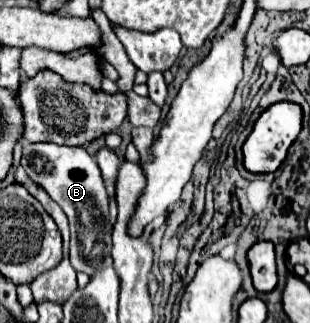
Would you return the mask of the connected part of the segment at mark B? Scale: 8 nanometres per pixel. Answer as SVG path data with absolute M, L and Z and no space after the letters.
M26 142L22 148L22 168L40 184L50 198L64 210L70 222L70 262L76 272L94 276L112 266L108 194L96 160L80 146L58 146L50 142Z

